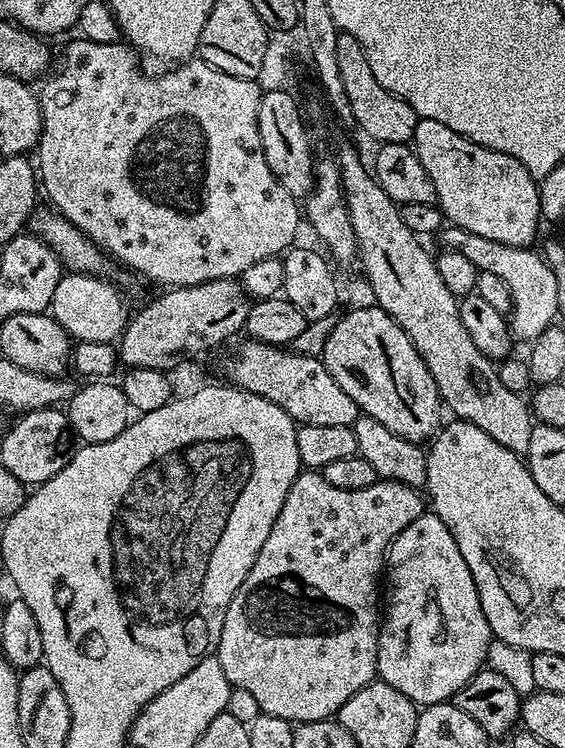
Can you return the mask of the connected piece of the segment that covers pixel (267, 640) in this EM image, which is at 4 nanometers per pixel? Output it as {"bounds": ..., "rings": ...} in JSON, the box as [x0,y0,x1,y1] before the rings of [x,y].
{"bounds":[214,470,426,724],"rings":[[[304,470],[296,477],[290,486],[290,494],[286,494],[286,502],[282,502],[282,510],[266,538],[262,550],[258,550],[258,558],[254,558],[254,566],[250,566],[250,574],[246,574],[246,582],[234,594],[230,606],[226,610],[226,622],[222,622],[220,642],[214,652],[222,662],[222,670],[226,670],[226,678],[232,683],[233,688],[250,690],[254,702],[258,702],[261,712],[274,714],[278,718],[286,718],[296,724],[310,722],[311,720],[327,720],[339,713],[346,698],[354,698],[362,686],[371,684],[377,679],[376,667],[378,666],[378,638],[382,623],[382,573],[386,568],[386,557],[392,540],[410,522],[425,515],[426,504],[421,493],[409,484],[400,484],[397,480],[377,479],[374,486],[366,486],[366,490],[338,490],[338,486],[330,486],[326,478],[316,470]]]}

